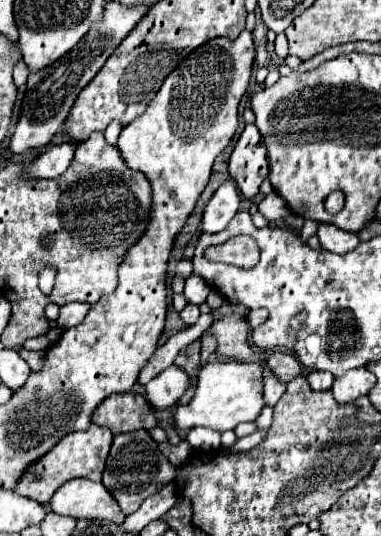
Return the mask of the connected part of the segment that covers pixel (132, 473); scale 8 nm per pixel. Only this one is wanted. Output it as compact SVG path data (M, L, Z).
M140 429L140 431L122 433L114 437L102 483L112 493L112 497L118 501L122 513L130 515L142 505L146 497L158 493L164 485L172 483L174 469L176 467L160 453L158 443L148 435L148 431Z

